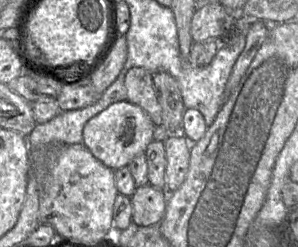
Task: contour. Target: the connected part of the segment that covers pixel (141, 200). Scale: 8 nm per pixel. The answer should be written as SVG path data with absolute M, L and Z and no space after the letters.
M150 184L136 187L130 197L132 203L132 222L139 226L159 224L164 218L168 193Z

